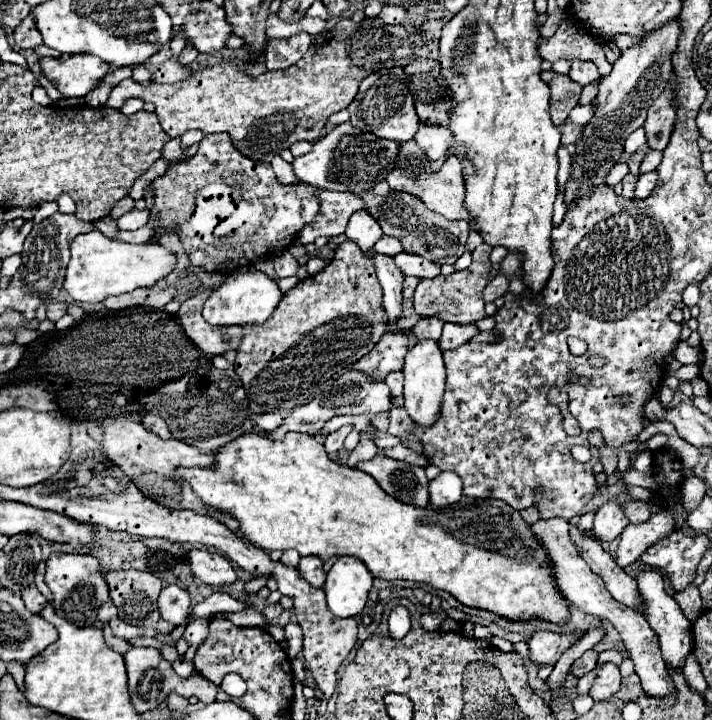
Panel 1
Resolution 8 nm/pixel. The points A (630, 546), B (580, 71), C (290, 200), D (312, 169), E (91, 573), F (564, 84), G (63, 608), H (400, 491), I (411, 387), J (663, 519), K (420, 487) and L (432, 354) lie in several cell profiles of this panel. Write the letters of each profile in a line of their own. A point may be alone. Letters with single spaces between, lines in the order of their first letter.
A J
B
C
D
E G
F
H K
I L

